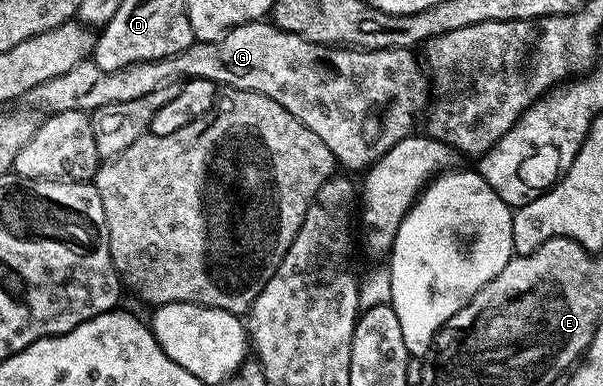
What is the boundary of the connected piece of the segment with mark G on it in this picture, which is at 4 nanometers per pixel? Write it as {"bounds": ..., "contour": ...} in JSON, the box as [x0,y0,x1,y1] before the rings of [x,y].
{"bounds":[24,19,432,170],"contour":[[[260,19],[230,28],[218,40],[199,40],[189,44],[187,48],[180,50],[180,54],[175,56],[149,60],[148,62],[136,62],[132,66],[124,66],[120,70],[112,70],[111,72],[100,70],[100,66],[96,66],[93,59],[81,60],[79,64],[72,66],[72,70],[68,70],[68,74],[60,74],[60,78],[48,78],[48,82],[40,82],[40,86],[28,90],[24,100],[25,103],[30,103],[27,105],[31,109],[37,110],[42,114],[53,114],[63,112],[64,110],[76,110],[77,112],[89,114],[95,112],[100,106],[112,106],[112,102],[132,102],[132,98],[140,98],[143,94],[152,94],[152,90],[160,90],[169,84],[177,85],[179,82],[188,80],[213,80],[215,84],[223,89],[248,90],[256,94],[264,94],[264,98],[272,98],[272,102],[280,102],[280,106],[284,106],[284,110],[288,110],[288,114],[292,114],[300,122],[304,122],[304,126],[308,126],[312,130],[312,134],[316,134],[316,138],[320,138],[320,142],[324,142],[324,146],[328,146],[328,150],[334,155],[335,161],[341,167],[343,164],[346,168],[362,168],[361,170],[366,170],[370,168],[375,160],[379,160],[385,152],[392,150],[392,146],[396,146],[396,142],[400,142],[405,136],[411,135],[415,131],[414,115],[418,111],[421,113],[431,99],[432,88],[428,83],[427,73],[424,71],[419,57],[417,55],[414,57],[414,55],[415,53],[408,48],[348,48],[345,46],[331,46],[329,44],[314,44],[311,40],[300,38],[300,34],[285,32],[280,30],[273,22]]]}

